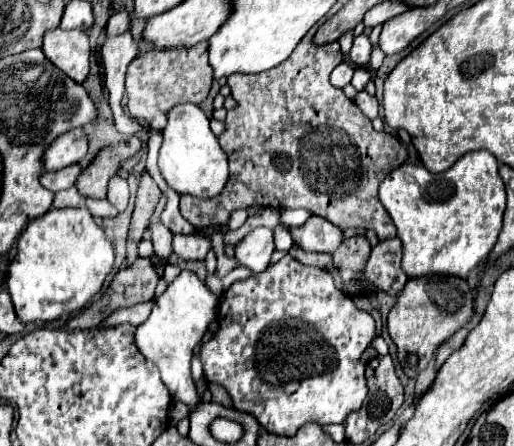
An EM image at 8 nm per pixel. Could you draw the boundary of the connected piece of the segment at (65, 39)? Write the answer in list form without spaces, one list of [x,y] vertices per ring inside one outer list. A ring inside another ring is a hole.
[[[51,29],[43,35],[45,57],[65,71],[73,81],[83,83],[89,75],[89,37],[81,31]]]

